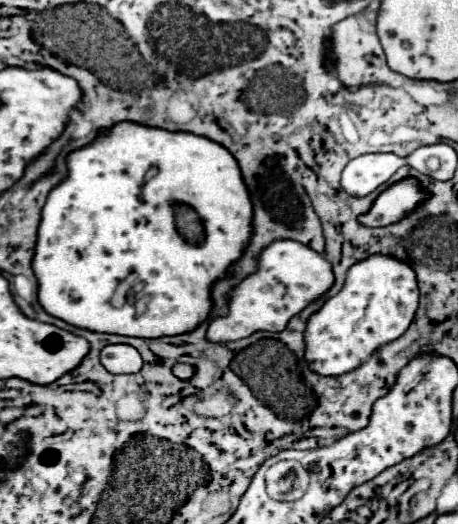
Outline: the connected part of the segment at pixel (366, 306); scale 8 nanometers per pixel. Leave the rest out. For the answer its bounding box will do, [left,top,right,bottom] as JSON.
[304,255,418,377]

